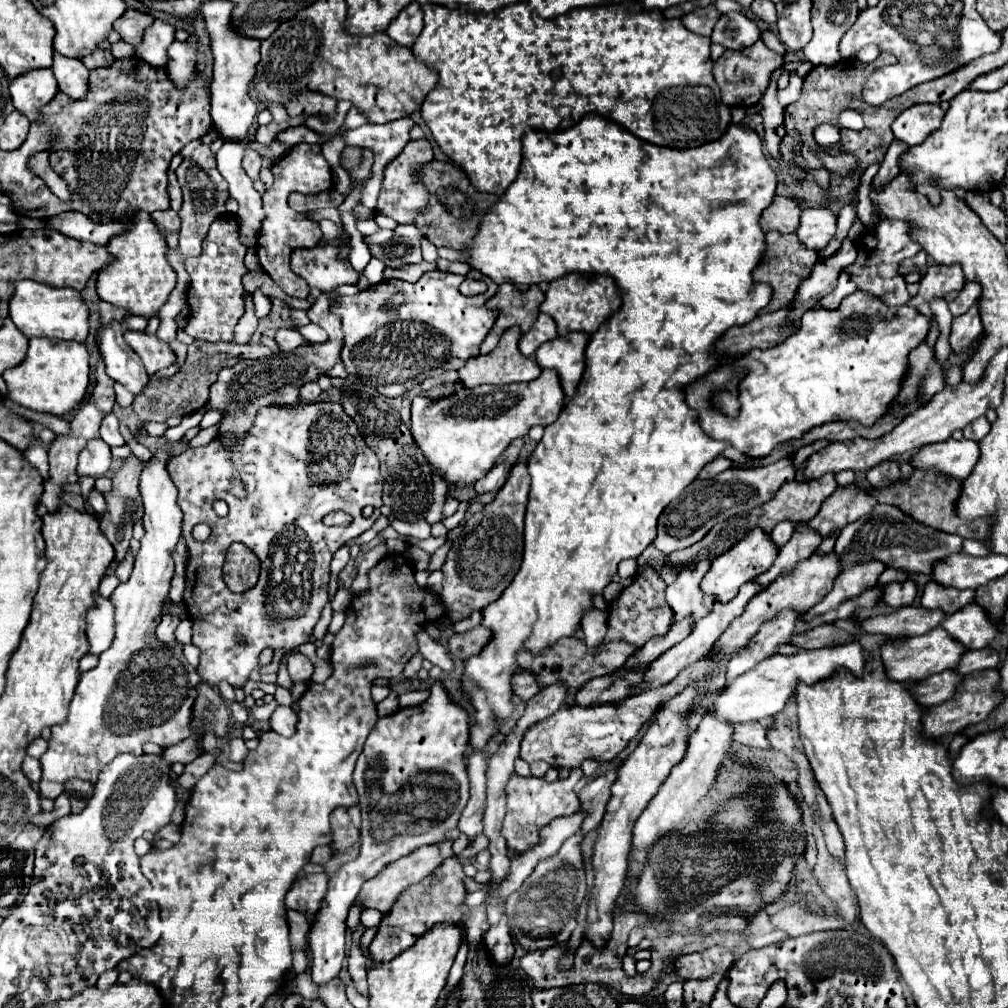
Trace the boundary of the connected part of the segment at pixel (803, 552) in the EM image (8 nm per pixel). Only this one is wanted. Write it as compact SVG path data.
M796 524L792 538L780 548L776 562L770 566L770 570L760 574L754 582L762 584L764 588L770 586L780 574L790 572L798 562L810 558L816 552L816 548L820 546L820 542L822 542L822 536L818 536L816 530L812 530L806 524Z

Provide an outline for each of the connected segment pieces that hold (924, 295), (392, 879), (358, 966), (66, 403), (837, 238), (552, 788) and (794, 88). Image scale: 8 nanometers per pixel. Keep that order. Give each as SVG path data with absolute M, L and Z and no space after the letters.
M932 264L920 280L920 292L908 304L918 308L922 302L930 302L934 296L946 296L946 292L962 290L964 282L966 278L960 270L960 264Z
M440 842L440 846L422 846L420 850L414 850L412 854L388 864L378 876L374 876L372 880L368 880L362 890L360 890L360 898L364 900L364 906L366 908L376 908L380 910L382 914L386 914L396 898L402 894L402 890L406 890L410 884L416 884L416 882L422 882L428 874L432 874L432 870L436 870L436 866L440 866L446 858L452 858L454 852L452 852L452 842Z
M358 924L356 930L352 932L352 948L350 948L350 958L348 958L348 972L350 972L350 978L356 986L356 990L368 998L368 986L366 986L366 968L368 968L368 962L366 962L366 956L360 948L360 938L364 934L364 926Z
M30 338L28 356L16 368L6 370L4 380L8 384L8 398L26 406L36 412L48 412L56 416L64 416L78 408L82 402L88 380L90 380L90 366L88 366L88 350L84 344L78 342L60 342L50 338Z
M844 204L844 206L838 210L838 230L836 230L834 238L828 242L828 246L824 248L824 254L820 254L820 258L828 258L828 256L832 256L832 254L840 248L840 244L842 244L842 240L848 236L848 230L850 230L850 226L852 226L854 220L856 220L856 210L854 210L854 206L852 206L852 204Z
M576 768L570 772L566 780L556 780L556 782L546 782L542 778L524 778L518 776L516 772L510 776L510 782L506 784L506 818L504 818L504 838L508 842L510 850L516 850L518 854L530 850L540 842L538 830L544 828L548 822L560 816L570 816L578 812L580 802L574 792L574 784L580 780L582 770Z
M797 74L790 76L789 85L784 89L778 90L777 92L778 101L782 107L787 107L798 100L801 94L802 85L803 79Z

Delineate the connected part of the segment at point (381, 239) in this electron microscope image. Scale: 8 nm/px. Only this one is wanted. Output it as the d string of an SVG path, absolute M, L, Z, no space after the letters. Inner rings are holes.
M379 229L376 233L370 236L366 236L364 238L365 242L377 243L377 244L385 244L390 240L394 235L394 231L388 229Z

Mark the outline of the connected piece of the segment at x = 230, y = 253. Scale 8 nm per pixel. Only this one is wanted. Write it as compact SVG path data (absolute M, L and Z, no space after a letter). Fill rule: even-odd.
M218 218L212 222L202 244L202 254L186 260L186 270L190 274L186 304L190 308L190 316L184 332L192 338L206 342L234 340L234 326L244 314L244 296L248 294L242 286L242 276L248 274L248 268L244 266L246 250L248 248L238 242L238 222L234 218Z

